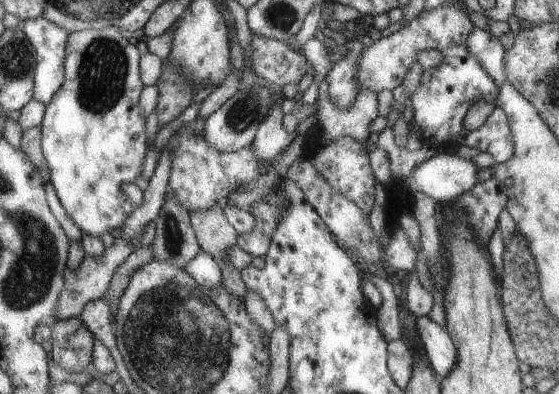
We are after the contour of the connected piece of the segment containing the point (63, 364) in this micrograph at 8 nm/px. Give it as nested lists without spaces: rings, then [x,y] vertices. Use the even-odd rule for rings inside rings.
[[[78,317],[59,320],[50,330],[48,350],[56,366],[67,373],[90,369],[92,343],[95,339]]]

